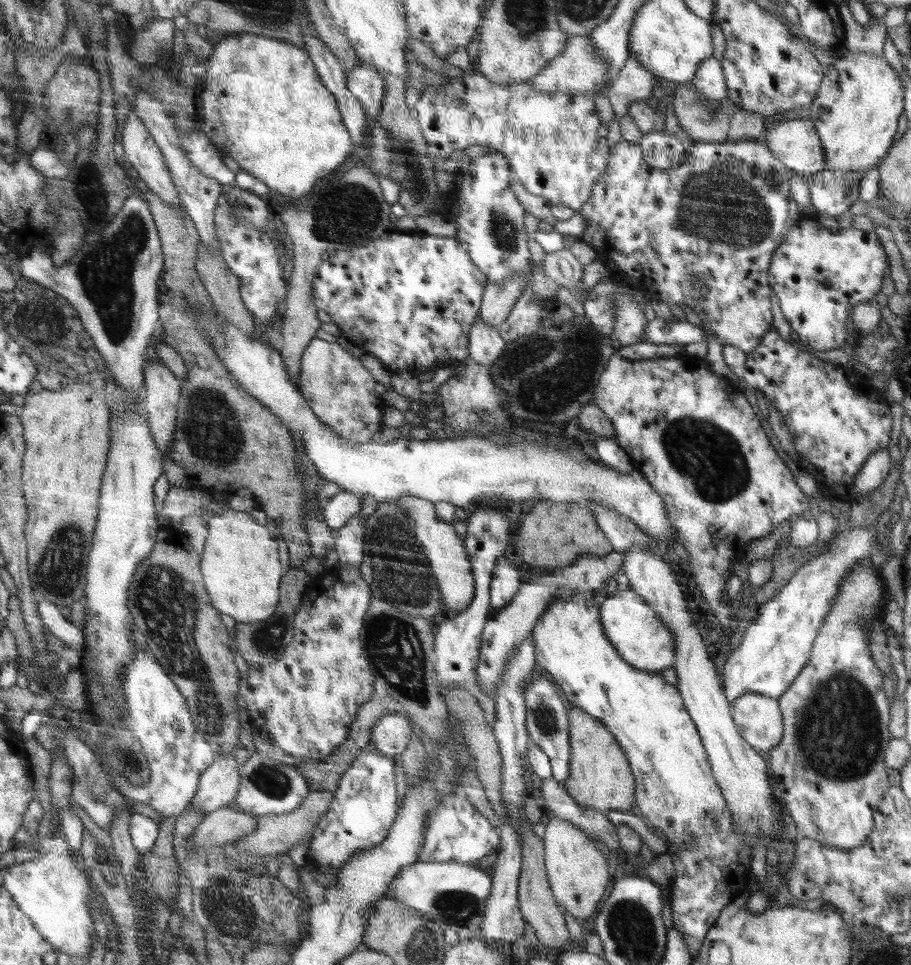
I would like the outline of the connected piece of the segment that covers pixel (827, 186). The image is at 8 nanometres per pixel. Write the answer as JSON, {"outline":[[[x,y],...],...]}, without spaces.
{"outline":[[[828,170],[805,176],[811,204],[826,216],[838,218],[859,200],[859,182],[863,174],[851,170]]]}

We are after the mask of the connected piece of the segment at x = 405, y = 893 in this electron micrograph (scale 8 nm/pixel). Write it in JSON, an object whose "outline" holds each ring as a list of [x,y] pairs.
{"outline":[[[416,861],[414,865],[406,866],[394,882],[390,882],[386,898],[418,911],[418,915],[436,924],[450,926],[450,929],[458,934],[460,942],[466,943],[472,938],[480,939],[480,912],[484,908],[484,900],[489,900],[488,892],[493,892],[492,878],[478,867],[454,861]]]}

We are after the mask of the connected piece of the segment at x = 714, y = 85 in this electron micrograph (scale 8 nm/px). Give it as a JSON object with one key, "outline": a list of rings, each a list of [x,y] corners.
{"outline":[[[706,58],[695,70],[691,83],[709,99],[722,102],[727,96],[727,86],[721,62],[716,58]]]}

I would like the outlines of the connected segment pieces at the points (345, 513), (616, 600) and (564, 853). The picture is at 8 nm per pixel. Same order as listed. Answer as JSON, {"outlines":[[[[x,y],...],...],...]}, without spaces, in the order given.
{"outlines":[[[[334,490],[324,500],[322,507],[323,522],[334,532],[346,527],[355,514],[362,508],[362,498],[355,492]]],[[[616,590],[608,595],[600,606],[607,638],[622,654],[622,658],[632,666],[638,670],[661,673],[675,664],[675,636],[663,621],[661,614],[658,614],[642,595],[633,590]]],[[[554,816],[549,820],[544,834],[546,851],[546,870],[549,871],[550,886],[556,902],[561,909],[578,918],[580,924],[588,920],[588,916],[598,906],[598,900],[604,896],[606,886],[610,882],[608,866],[604,856],[596,850],[596,846],[586,838],[586,833],[570,821]]]]}

